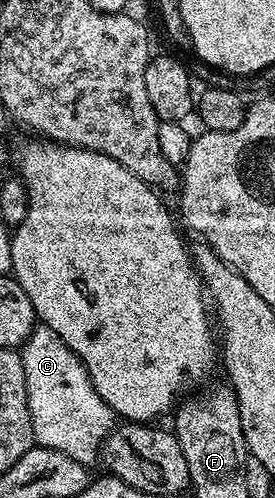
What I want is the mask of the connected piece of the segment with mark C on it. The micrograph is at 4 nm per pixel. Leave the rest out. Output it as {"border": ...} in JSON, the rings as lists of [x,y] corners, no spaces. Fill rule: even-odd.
{"border":[[[40,324],[21,347],[25,367],[25,387],[29,403],[29,419],[33,423],[36,445],[61,451],[69,459],[85,466],[99,457],[103,441],[117,424],[117,414],[97,395],[81,359],[49,326]]]}

